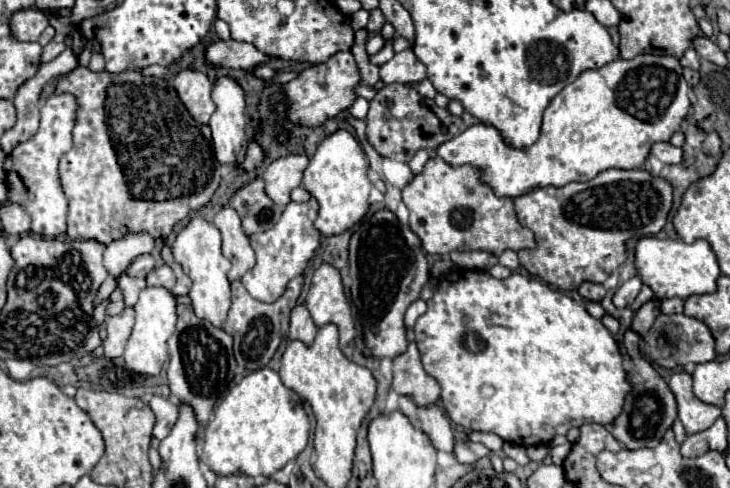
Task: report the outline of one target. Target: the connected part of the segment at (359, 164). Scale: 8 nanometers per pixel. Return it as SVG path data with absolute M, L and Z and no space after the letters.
M338 129L320 141L316 153L310 159L310 165L304 171L302 187L308 189L320 203L320 211L318 211L318 219L314 221L314 227L322 235L342 233L366 215L368 193L372 189L366 171L368 171L368 157L350 131Z

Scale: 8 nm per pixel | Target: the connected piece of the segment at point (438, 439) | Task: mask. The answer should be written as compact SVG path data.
M400 395L398 397L400 411L408 415L412 425L416 429L422 429L434 443L436 449L452 453L454 447L454 433L450 427L450 421L440 405L430 405L430 407L420 407L410 395Z

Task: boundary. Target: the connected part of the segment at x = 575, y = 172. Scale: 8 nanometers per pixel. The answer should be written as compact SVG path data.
M642 53L634 59L616 59L612 63L606 63L600 69L588 69L578 75L578 79L570 85L566 85L546 107L544 121L542 121L542 133L540 139L526 147L516 149L504 141L504 137L498 133L492 125L472 125L464 133L456 135L448 143L442 143L438 147L438 155L450 163L450 165L472 165L476 169L482 169L482 179L496 191L500 197L518 197L528 191L534 191L538 187L556 185L562 187L570 181L588 181L596 177L600 171L606 169L638 169L646 163L650 149L658 141L670 141L670 137L680 131L680 123L688 115L690 109L690 85L686 83L682 75L682 65L676 57L670 55L650 55Z

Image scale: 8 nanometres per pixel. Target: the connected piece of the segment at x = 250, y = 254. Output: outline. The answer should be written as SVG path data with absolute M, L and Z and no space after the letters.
M228 205L222 207L222 211L214 217L214 225L222 233L222 251L232 263L228 279L236 281L254 267L256 255L250 247L248 235L244 233L244 229L240 225L240 217L232 207L228 207Z

